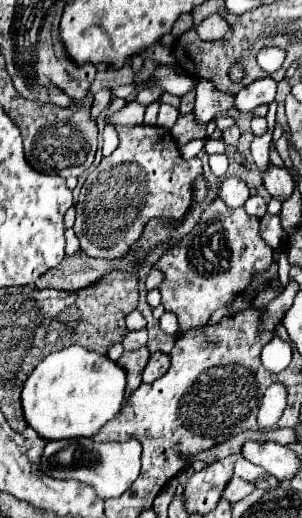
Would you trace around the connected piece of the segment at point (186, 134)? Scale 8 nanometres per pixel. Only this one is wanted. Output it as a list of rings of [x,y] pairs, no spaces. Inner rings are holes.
[[[193,112],[185,116],[180,115],[171,129],[171,134],[173,134],[177,146],[181,148],[191,140],[205,140],[207,138],[207,124],[199,124],[195,120]]]

